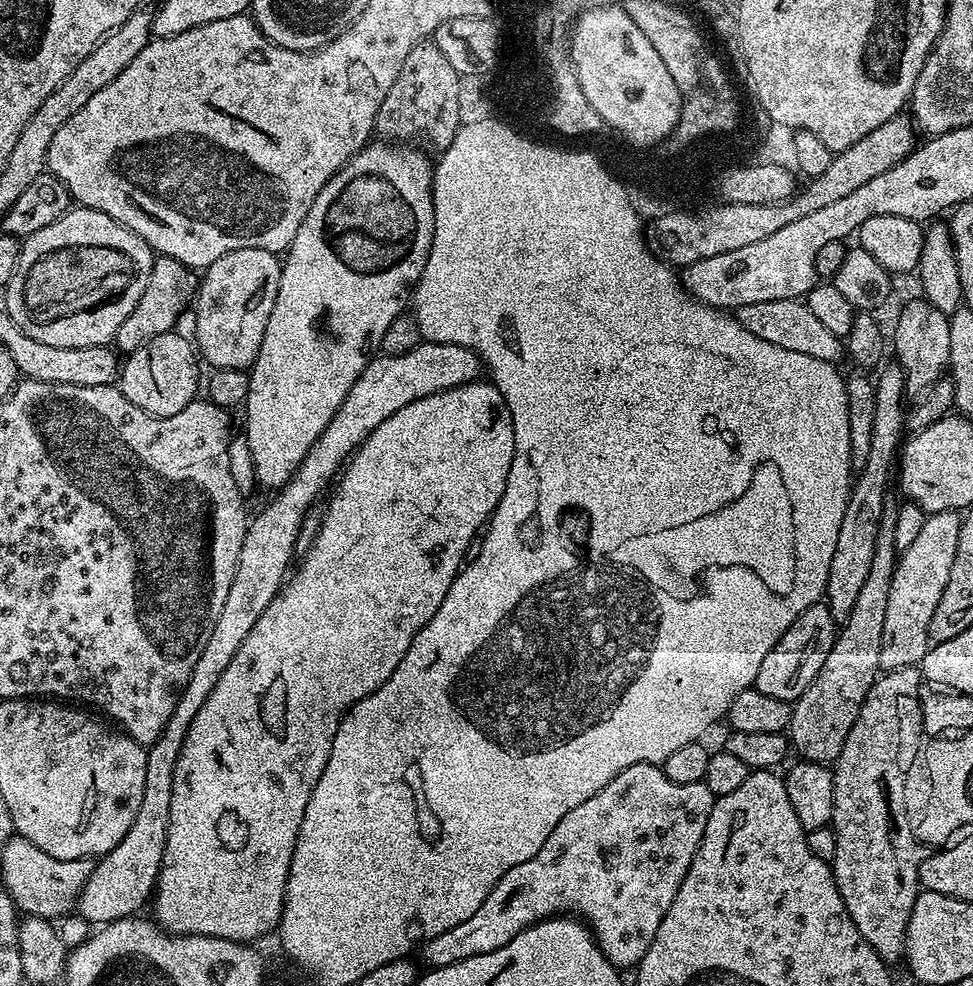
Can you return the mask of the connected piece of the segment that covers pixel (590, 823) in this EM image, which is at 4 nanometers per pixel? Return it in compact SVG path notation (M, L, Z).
M635 764L622 770L622 774L618 774L618 778L606 782L606 786L602 786L602 790L598 790L598 794L594 794L594 798L582 802L582 806L574 806L574 810L570 810L570 814L566 814L566 818L562 818L562 822L558 822L558 826L554 826L554 834L550 834L550 838L546 838L542 850L538 850L538 854L534 854L534 858L530 858L530 862L522 862L519 866L506 870L506 874L502 874L502 878L494 886L494 890L490 890L490 894L486 894L486 902L482 902L482 906L478 906L476 913L470 914L470 918L466 918L466 922L458 922L458 926L446 930L446 934L438 934L438 938L425 940L418 949L418 956L428 963L429 969L450 966L454 962L462 962L466 958L474 958L478 954L490 954L494 950L506 946L506 942L510 942L532 924L537 924L539 920L555 918L561 914L571 914L592 929L597 944L604 951L604 957L611 964L615 964L620 970L635 969L636 965L640 963L640 959L646 954L646 950L650 950L650 942L654 942L654 934L658 934L658 926L662 926L662 918L666 918L666 910L670 910L670 902L674 902L674 894L678 894L678 890L682 886L682 878L686 878L686 874L690 870L690 862L702 842L702 834L706 834L706 822L710 818L713 803L712 791L705 784L702 782L690 782L689 784L670 782L670 778L666 778L663 767L654 764Z

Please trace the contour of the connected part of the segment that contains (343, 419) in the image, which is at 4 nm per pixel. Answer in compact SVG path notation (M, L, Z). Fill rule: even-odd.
M424 340L397 356L377 355L368 363L366 370L362 370L358 382L350 386L350 394L346 394L342 406L338 406L334 418L330 418L330 426L326 426L326 430L318 436L318 442L314 442L306 458L302 458L298 470L292 473L292 479L279 488L273 495L276 497L257 516L253 515L249 519L246 538L242 538L242 550L238 550L234 582L230 582L222 614L218 614L218 622L214 622L214 630L210 630L210 639L198 654L198 662L194 662L194 670L180 691L180 697L170 714L170 722L162 726L159 738L147 745L146 787L142 790L142 806L136 821L130 826L126 838L114 846L114 850L95 861L90 878L76 900L75 911L89 925L103 926L127 916L136 916L139 908L147 900L149 903L153 899L156 879L160 876L160 863L166 850L174 766L178 766L178 754L182 752L182 742L186 742L190 722L194 722L194 714L202 710L202 702L206 702L210 690L214 690L218 678L226 666L230 666L230 658L238 654L238 646L242 646L246 634L254 630L254 622L262 618L262 610L274 602L284 587L290 572L288 563L292 555L298 552L298 530L305 516L313 511L315 504L312 503L324 491L329 491L352 453L375 428L386 422L386 418L398 414L402 406L410 406L410 402L418 398L469 384L472 380L481 379L481 376L480 357L472 349L454 346L450 342Z

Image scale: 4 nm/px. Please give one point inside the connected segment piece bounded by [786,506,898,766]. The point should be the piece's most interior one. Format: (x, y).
(822, 717)

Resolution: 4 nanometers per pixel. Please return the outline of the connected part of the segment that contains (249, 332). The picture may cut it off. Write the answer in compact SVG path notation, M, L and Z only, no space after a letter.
M247 248L246 250L230 250L230 254L222 254L222 258L218 258L209 268L203 269L201 276L204 277L202 277L201 280L199 277L198 291L194 296L194 308L196 304L196 336L194 335L194 344L205 365L207 365L206 363L212 364L208 366L211 366L213 369L251 369L253 362L258 358L258 350L262 346L262 337L266 334L266 322L270 322L270 314L274 310L274 302L278 298L278 282L280 281L281 267L282 260L277 253L258 250L257 248Z

